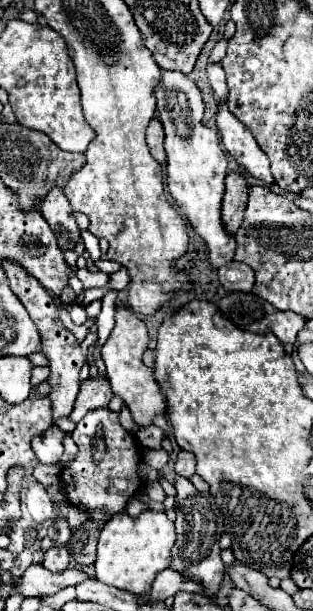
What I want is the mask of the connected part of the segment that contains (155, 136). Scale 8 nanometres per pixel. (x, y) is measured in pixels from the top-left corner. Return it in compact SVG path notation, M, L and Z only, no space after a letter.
M158 115L152 117L148 131L146 131L146 143L150 147L152 157L158 163L166 161L166 153L164 153L164 129L162 129L162 121L158 121Z

